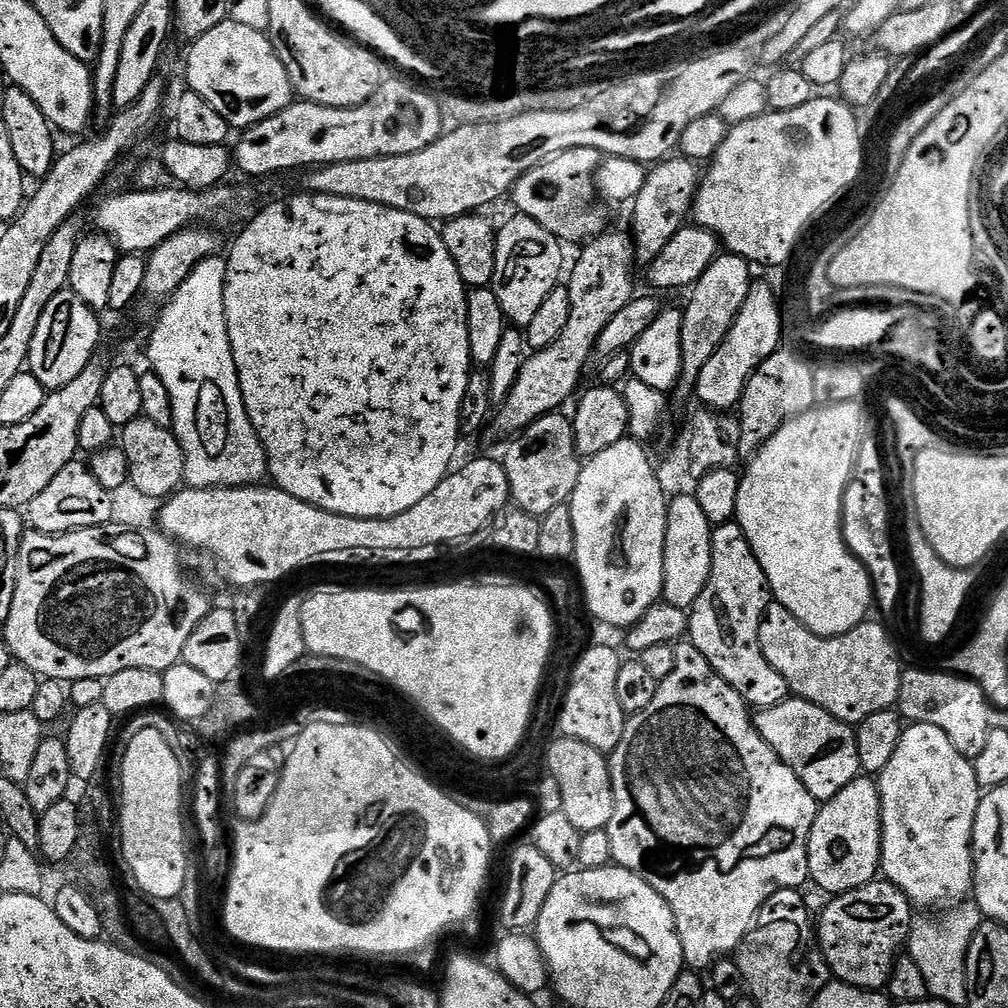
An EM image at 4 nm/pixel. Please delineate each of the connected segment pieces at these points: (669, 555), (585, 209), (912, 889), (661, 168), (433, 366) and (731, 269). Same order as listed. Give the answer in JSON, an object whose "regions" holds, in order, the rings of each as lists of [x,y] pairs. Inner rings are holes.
{"regions":[[[[695,495],[672,496],[668,501],[666,542],[664,543],[664,590],[663,603],[691,609],[692,603],[702,594],[710,578],[712,561],[712,529],[714,525],[702,514]]],[[[575,148],[560,152],[542,161],[538,166],[526,170],[522,178],[512,187],[510,200],[516,203],[515,211],[521,216],[529,216],[534,222],[538,222],[550,234],[554,234],[557,240],[580,240],[587,242],[596,236],[600,236],[609,227],[608,212],[602,203],[596,190],[596,172],[600,169],[602,154],[593,148]]],[[[909,723],[902,738],[898,738],[898,747],[886,770],[880,772],[878,783],[882,806],[880,872],[883,879],[898,886],[913,905],[932,908],[928,910],[947,910],[965,903],[974,888],[972,835],[982,795],[975,763],[958,754],[954,742],[950,742],[938,726]]],[[[665,158],[649,171],[646,186],[642,186],[642,194],[638,194],[638,198],[630,205],[632,243],[641,265],[647,266],[654,258],[658,258],[658,254],[662,254],[662,249],[666,247],[666,242],[670,242],[670,238],[674,238],[674,234],[685,227],[702,179],[701,169],[696,168],[699,167],[695,160]]],[[[299,194],[300,196],[288,196],[285,200],[276,200],[257,211],[253,220],[247,221],[239,229],[240,237],[232,244],[232,249],[226,252],[228,265],[226,266],[226,290],[224,301],[226,302],[226,322],[230,334],[230,350],[234,354],[234,362],[240,379],[242,398],[246,402],[246,414],[250,414],[250,422],[258,434],[258,438],[264,447],[264,453],[268,459],[268,476],[275,487],[280,488],[286,494],[298,498],[307,504],[313,504],[316,508],[326,510],[330,514],[349,516],[350,518],[362,518],[363,520],[385,520],[394,518],[398,514],[406,514],[410,506],[418,506],[434,486],[438,486],[448,475],[453,467],[452,459],[456,456],[456,443],[462,440],[460,430],[460,407],[462,398],[466,394],[468,378],[474,371],[472,355],[470,354],[470,338],[468,337],[468,323],[466,322],[466,302],[469,293],[466,285],[458,274],[458,266],[454,266],[454,258],[450,258],[450,250],[446,250],[441,229],[435,223],[418,218],[409,212],[403,212],[397,208],[387,208],[374,202],[355,200],[354,198],[338,198],[337,196],[313,196],[311,194]]],[[[721,254],[698,278],[698,282],[692,285],[688,305],[683,305],[682,311],[682,374],[680,375],[679,387],[688,390],[695,389],[698,382],[698,374],[710,358],[722,346],[722,342],[728,337],[730,326],[742,310],[742,302],[746,302],[746,294],[752,289],[754,283],[753,265],[740,256]]]]}

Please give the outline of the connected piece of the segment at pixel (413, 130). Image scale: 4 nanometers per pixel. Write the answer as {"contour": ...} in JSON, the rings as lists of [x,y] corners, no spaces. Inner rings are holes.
{"contour":[[[385,79],[378,90],[366,102],[356,108],[327,108],[321,104],[293,102],[286,110],[243,129],[240,141],[234,147],[234,164],[248,176],[272,176],[287,168],[311,170],[325,164],[338,162],[358,162],[379,156],[401,156],[426,150],[445,131],[446,121],[440,112],[440,101],[434,95],[407,84],[404,80]]]}

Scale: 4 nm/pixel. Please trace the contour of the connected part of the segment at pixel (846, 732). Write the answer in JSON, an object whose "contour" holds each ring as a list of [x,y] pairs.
{"contour":[[[789,698],[778,706],[759,709],[754,716],[758,734],[798,774],[818,802],[834,798],[838,790],[850,786],[861,775],[856,734],[851,724],[843,724],[826,710],[799,698]]]}

